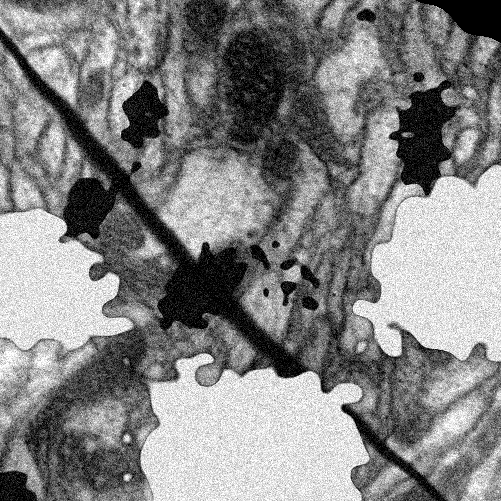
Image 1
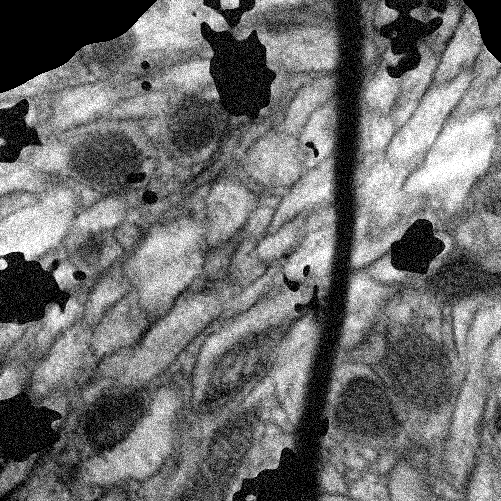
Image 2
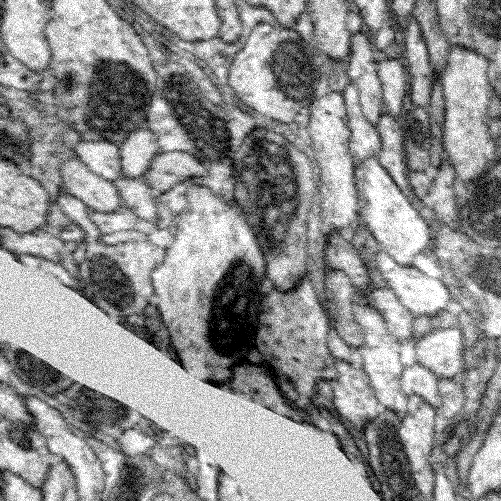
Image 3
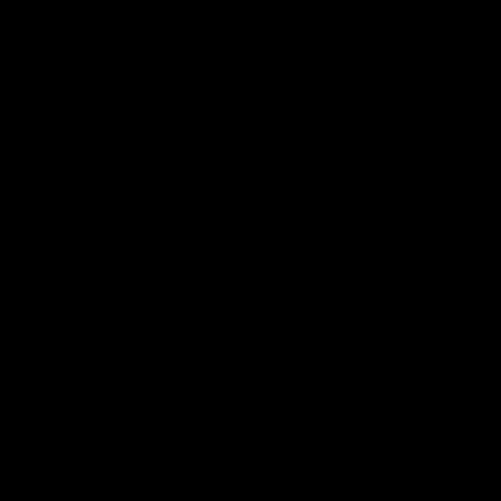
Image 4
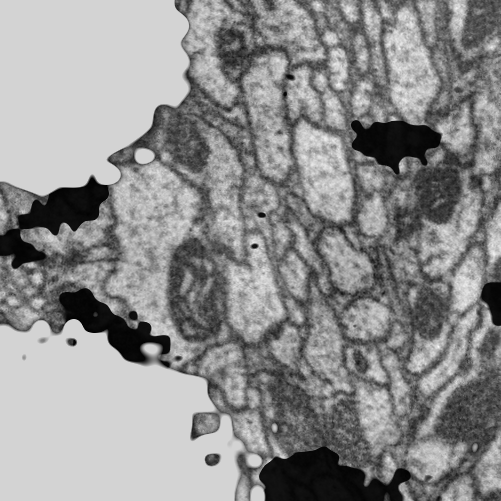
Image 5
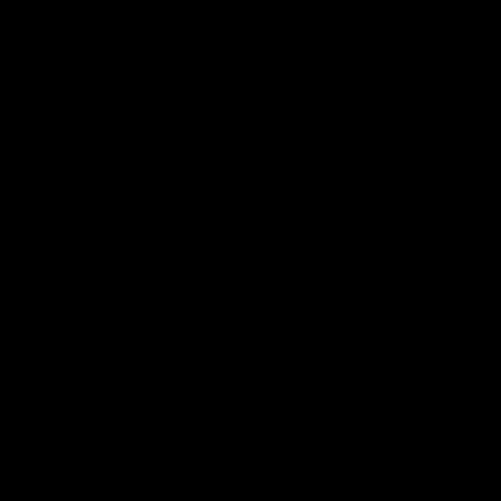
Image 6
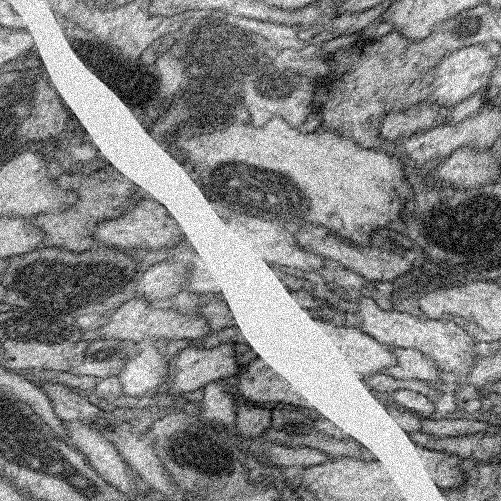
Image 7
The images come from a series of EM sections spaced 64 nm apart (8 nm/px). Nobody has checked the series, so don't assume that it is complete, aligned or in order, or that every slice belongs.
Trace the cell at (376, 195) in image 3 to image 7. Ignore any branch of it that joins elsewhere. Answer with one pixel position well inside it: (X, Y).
(354, 354)

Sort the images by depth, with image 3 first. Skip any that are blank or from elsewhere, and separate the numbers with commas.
3, 2, 5, 1, 7

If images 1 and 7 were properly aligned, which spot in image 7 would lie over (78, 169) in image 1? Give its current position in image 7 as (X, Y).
(347, 31)

